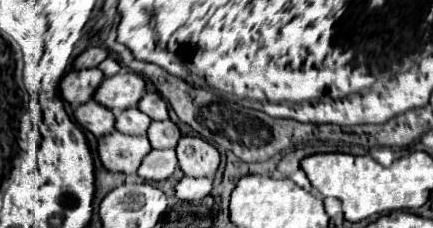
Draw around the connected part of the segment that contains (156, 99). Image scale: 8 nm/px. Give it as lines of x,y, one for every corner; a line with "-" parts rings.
147,92
141,102
139,108
151,118
151,120
167,120
169,118
169,108
165,104
165,100
157,94
157,92

